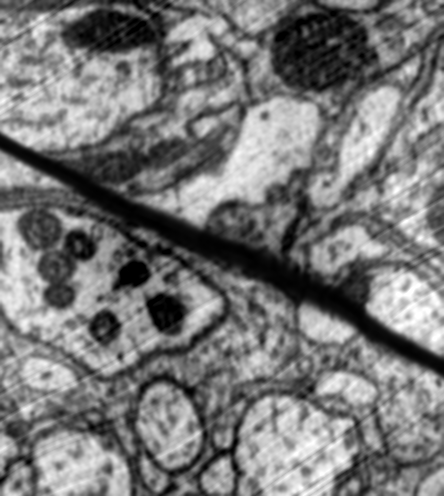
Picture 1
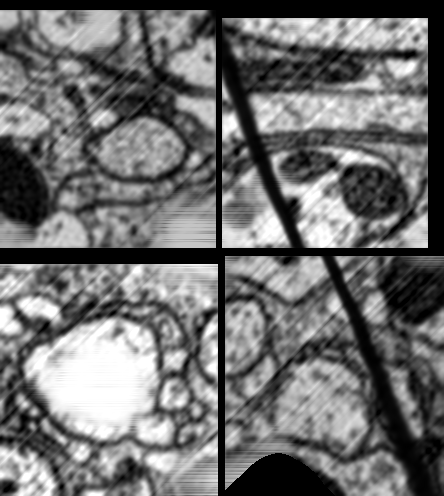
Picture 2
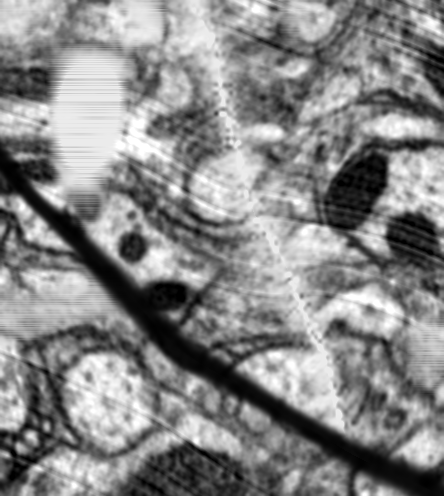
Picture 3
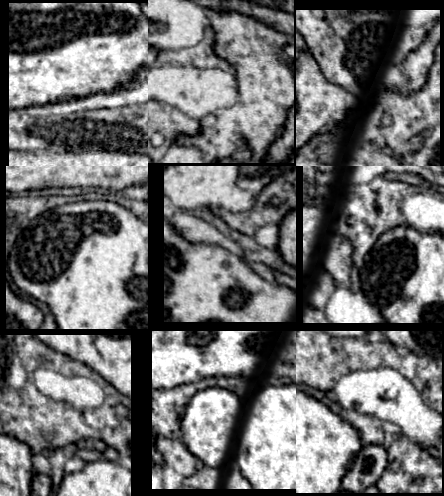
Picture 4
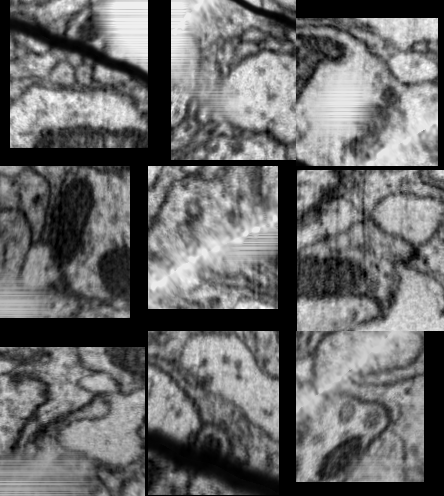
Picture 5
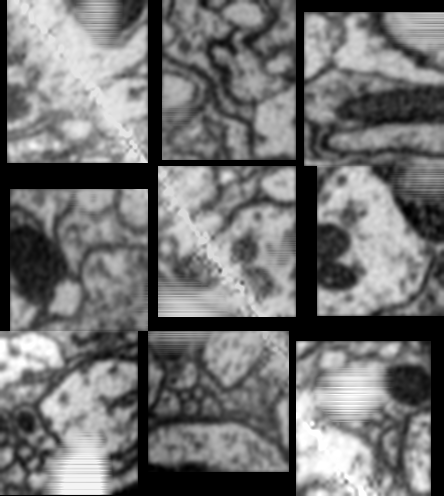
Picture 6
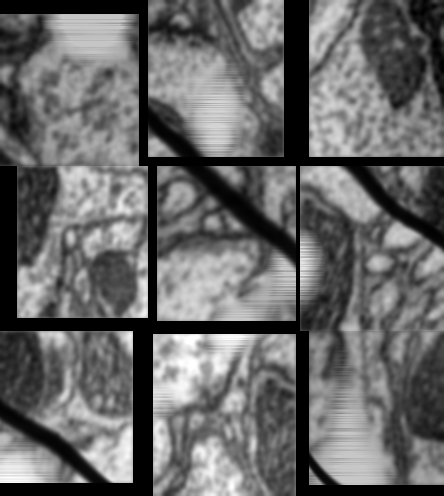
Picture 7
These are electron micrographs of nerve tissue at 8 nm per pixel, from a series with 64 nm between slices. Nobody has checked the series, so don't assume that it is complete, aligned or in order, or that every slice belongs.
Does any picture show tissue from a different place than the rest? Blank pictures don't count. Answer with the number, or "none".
7

